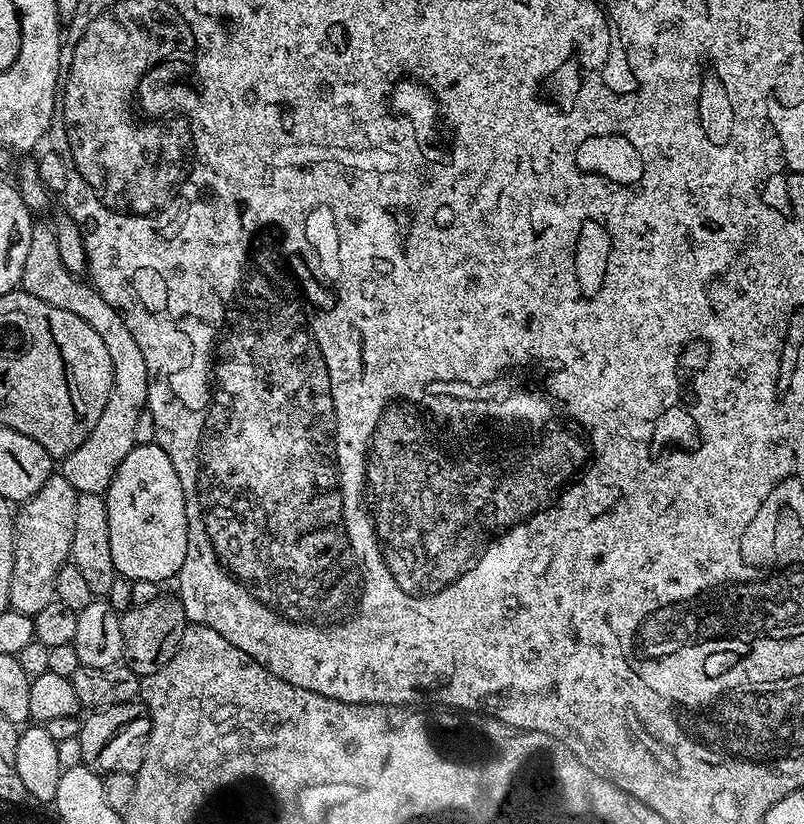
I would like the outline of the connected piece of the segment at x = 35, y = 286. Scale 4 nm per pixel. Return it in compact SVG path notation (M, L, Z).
M40 222L33 223L19 287L34 294L34 298L42 298L42 302L50 302L50 306L58 306L58 310L70 310L70 314L78 314L78 318L90 322L90 327L101 336L106 350L110 350L114 382L106 410L102 410L102 418L98 418L94 430L90 430L90 438L86 438L86 442L82 442L74 454L63 457L58 464L59 475L64 476L70 486L74 486L76 493L104 496L118 466L122 466L122 458L126 458L126 454L130 454L130 450L137 445L134 429L138 414L148 402L146 358L142 358L138 342L134 342L134 334L126 330L122 314L114 310L114 306L110 306L110 302L106 302L106 298L102 298L102 294L98 294L98 290L87 279L66 268L58 252L55 231L49 225L47 228Z

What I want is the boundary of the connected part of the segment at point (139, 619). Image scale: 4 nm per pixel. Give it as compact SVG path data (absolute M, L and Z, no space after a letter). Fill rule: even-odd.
M161 594L151 602L129 608L120 618L124 647L123 663L140 678L148 676L154 670L162 670L162 666L166 666L166 662L174 658L182 642L182 634L188 629L189 623L182 602L175 595Z

